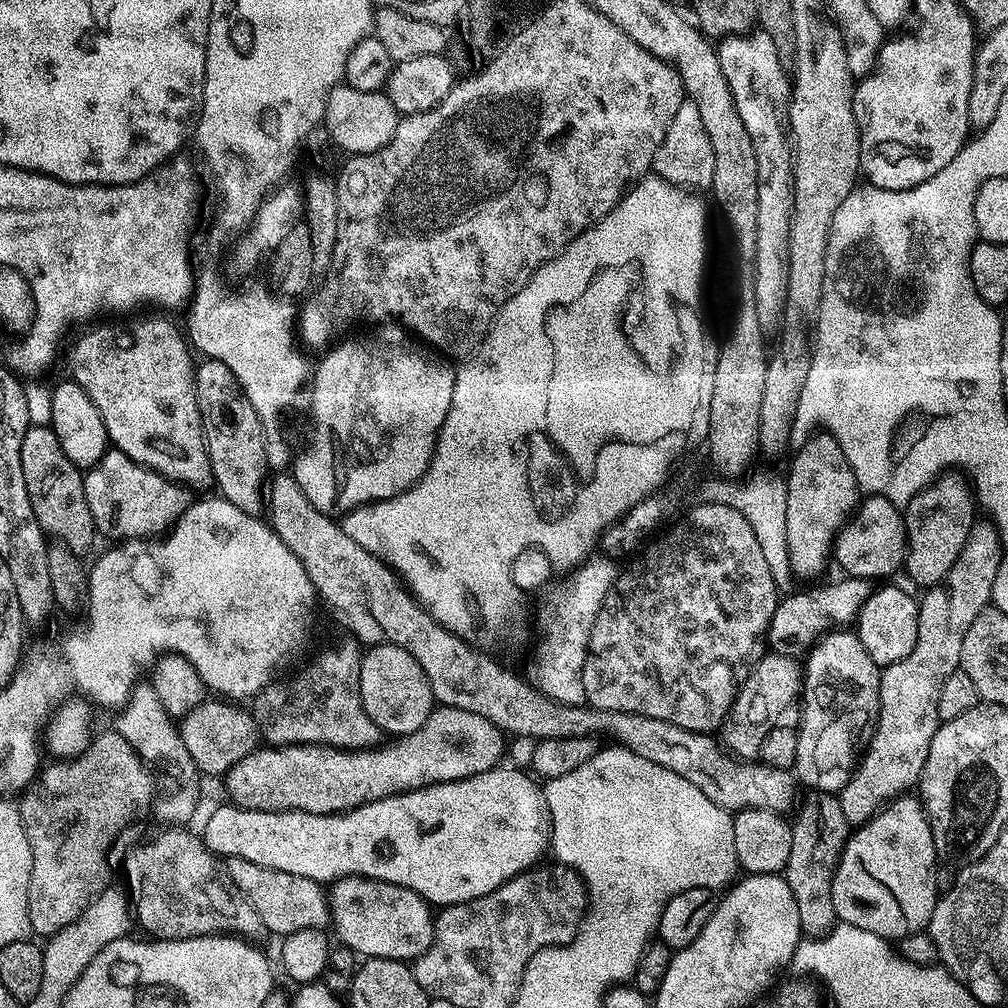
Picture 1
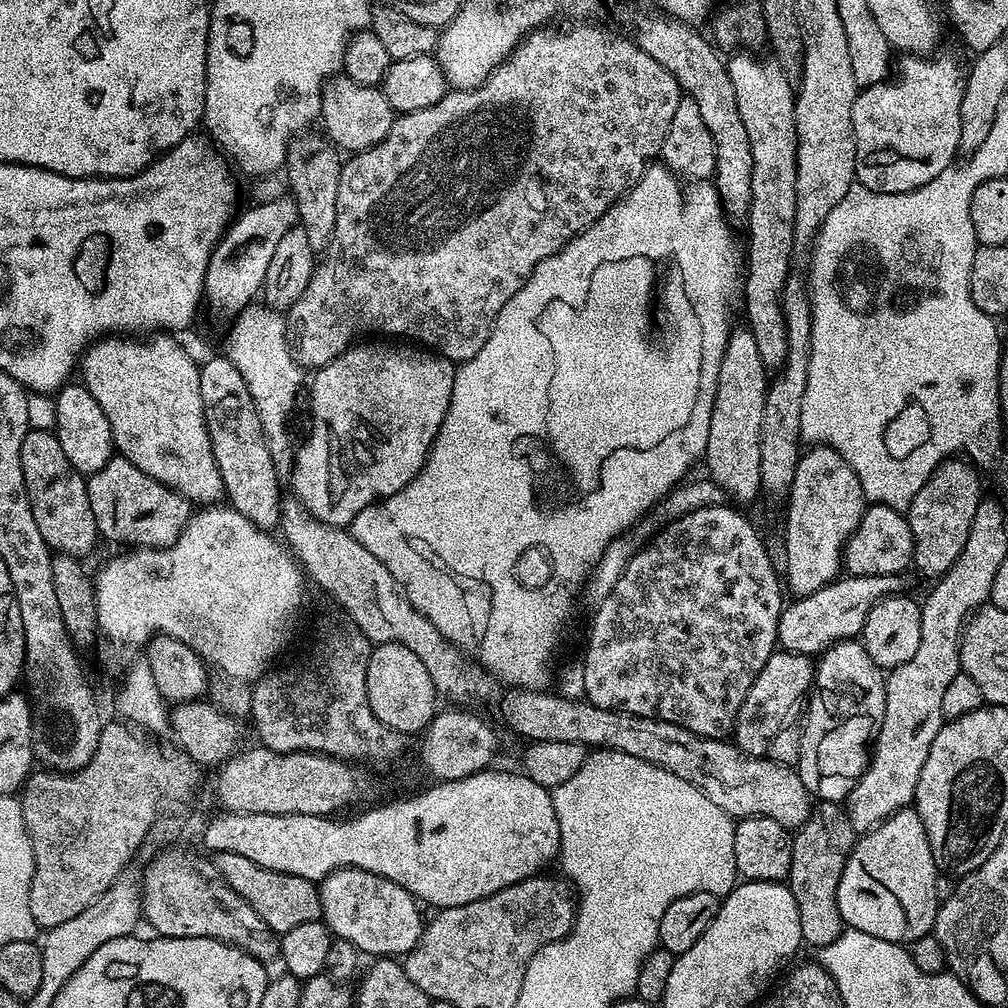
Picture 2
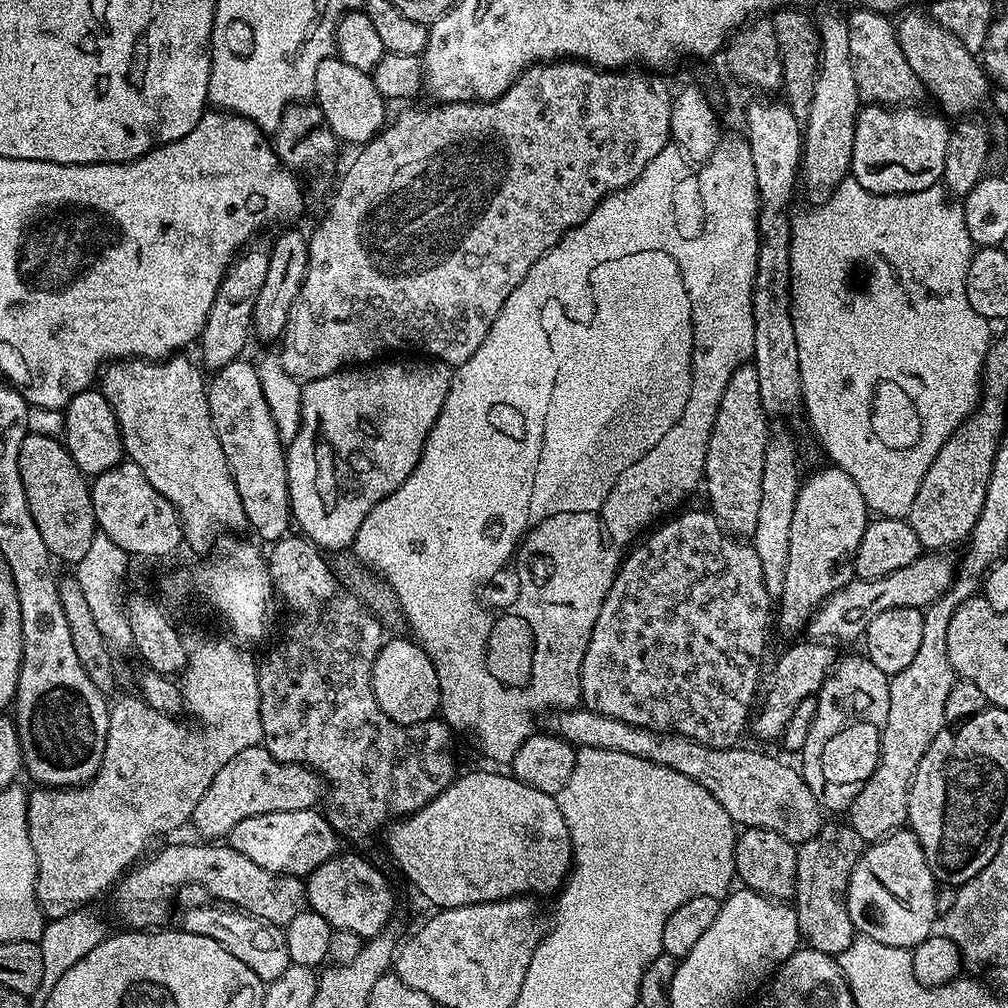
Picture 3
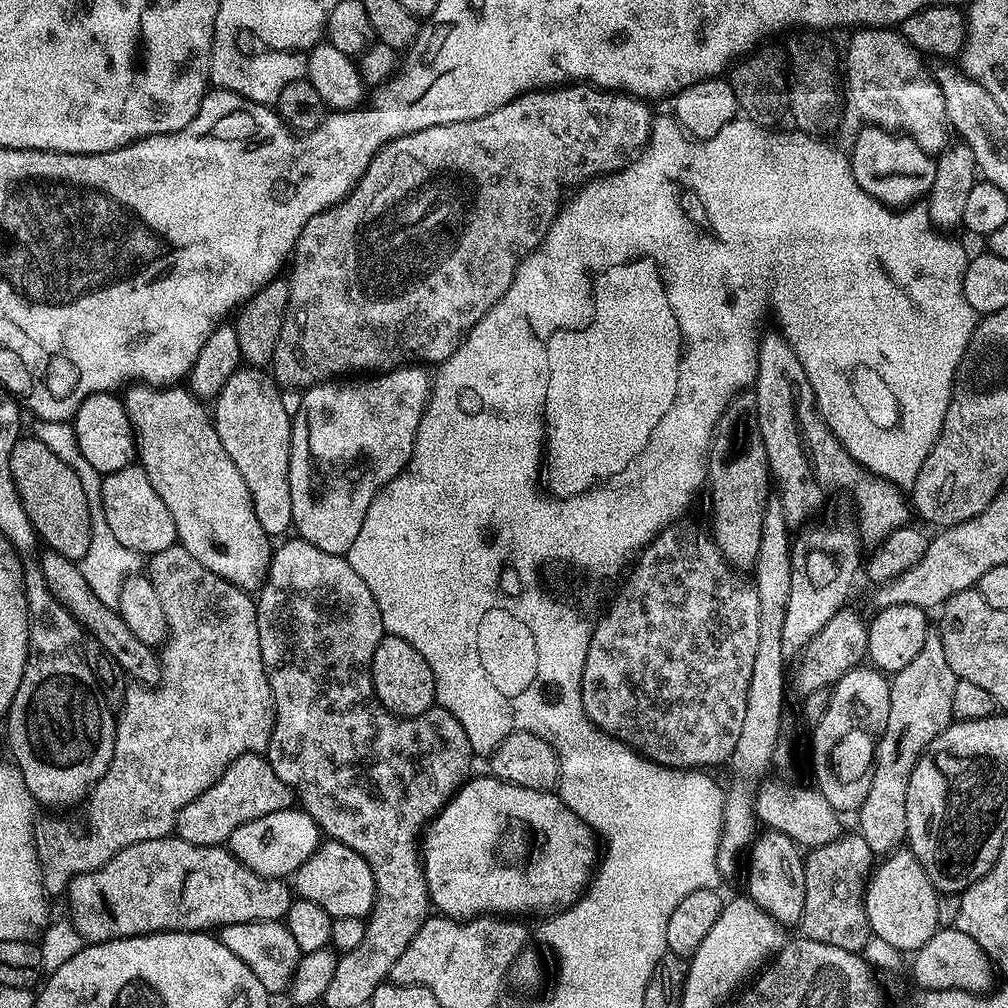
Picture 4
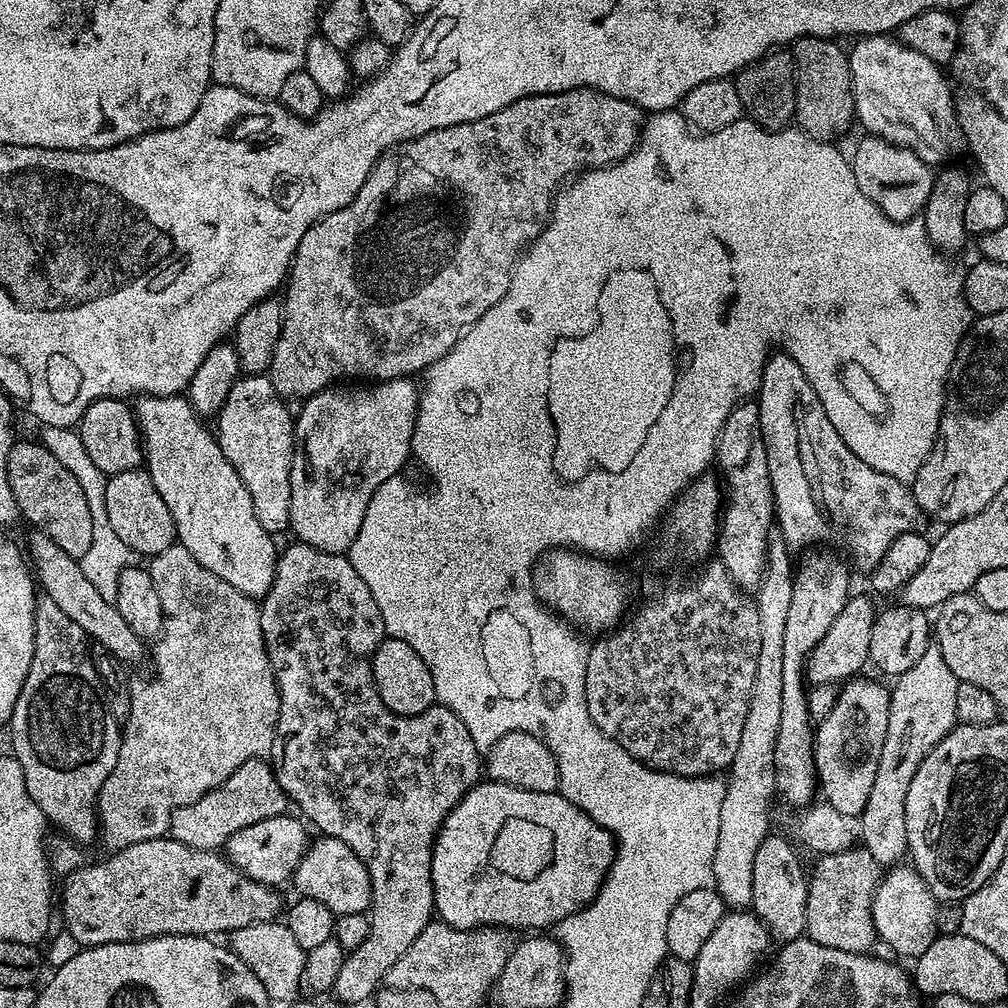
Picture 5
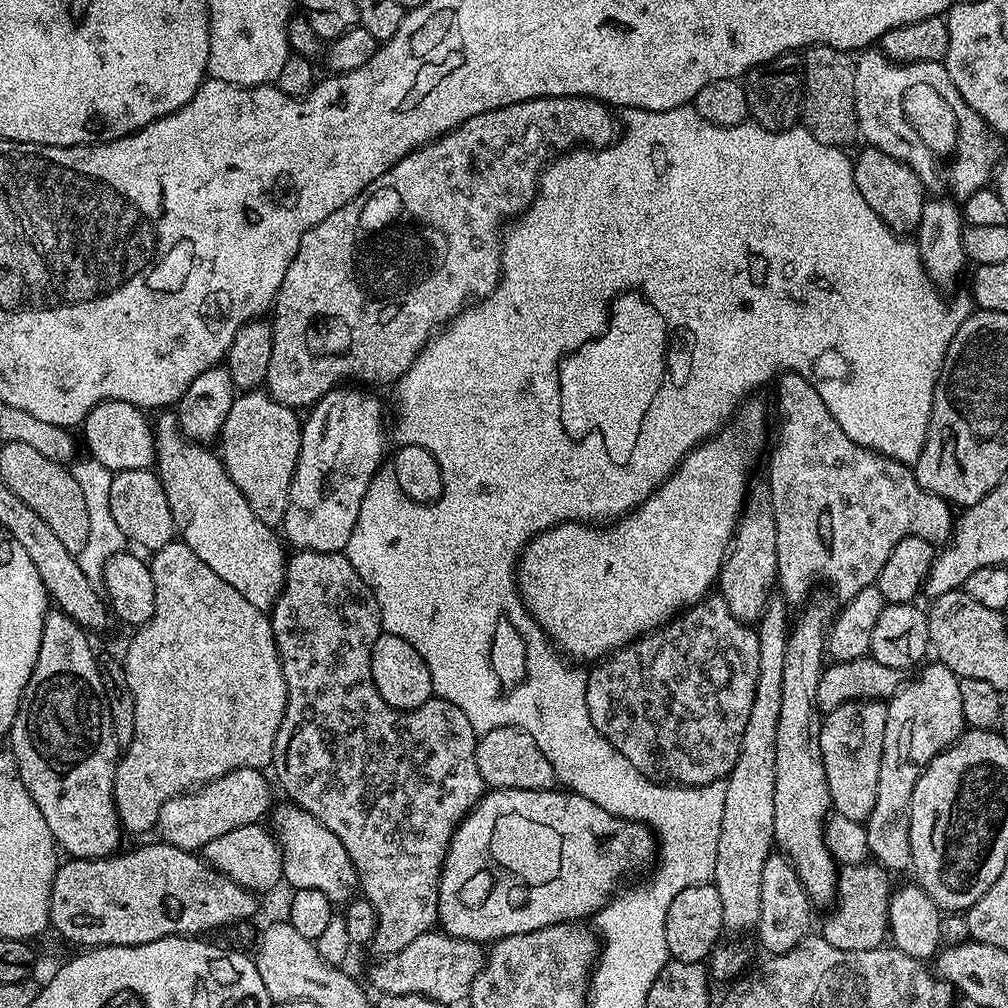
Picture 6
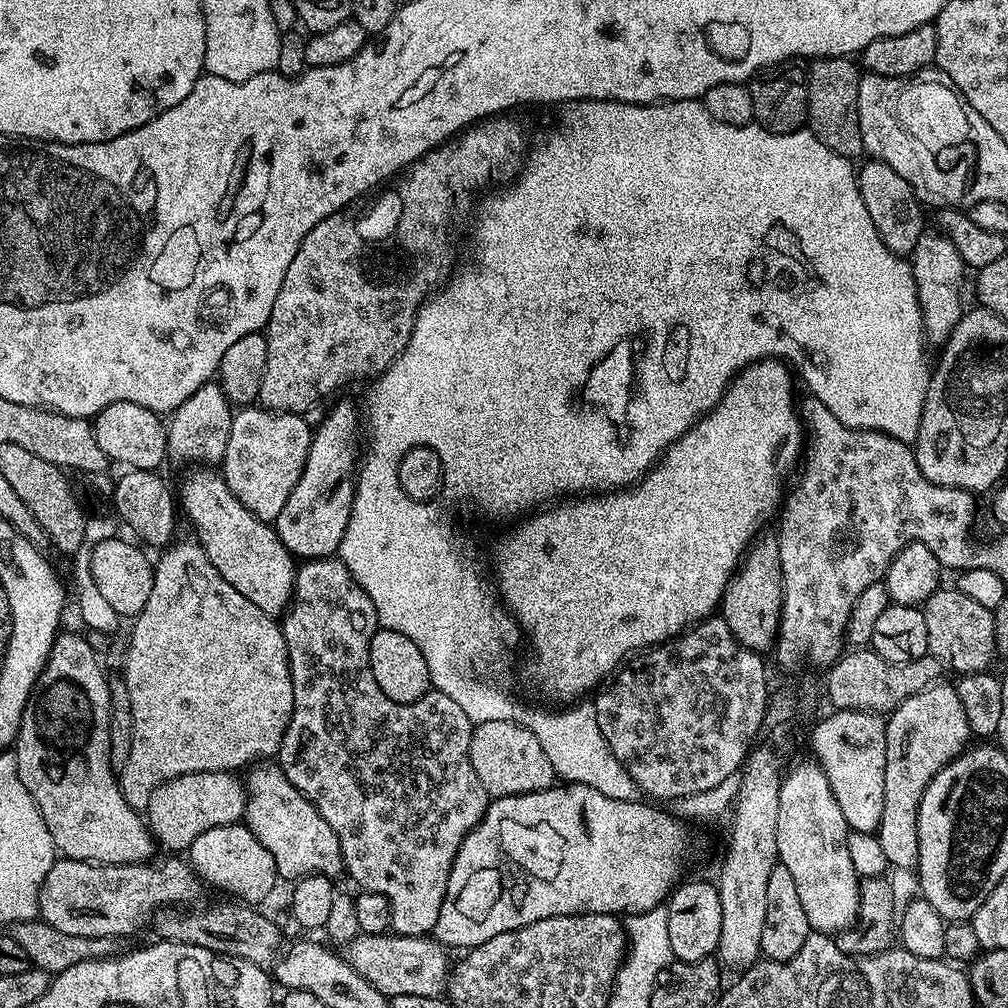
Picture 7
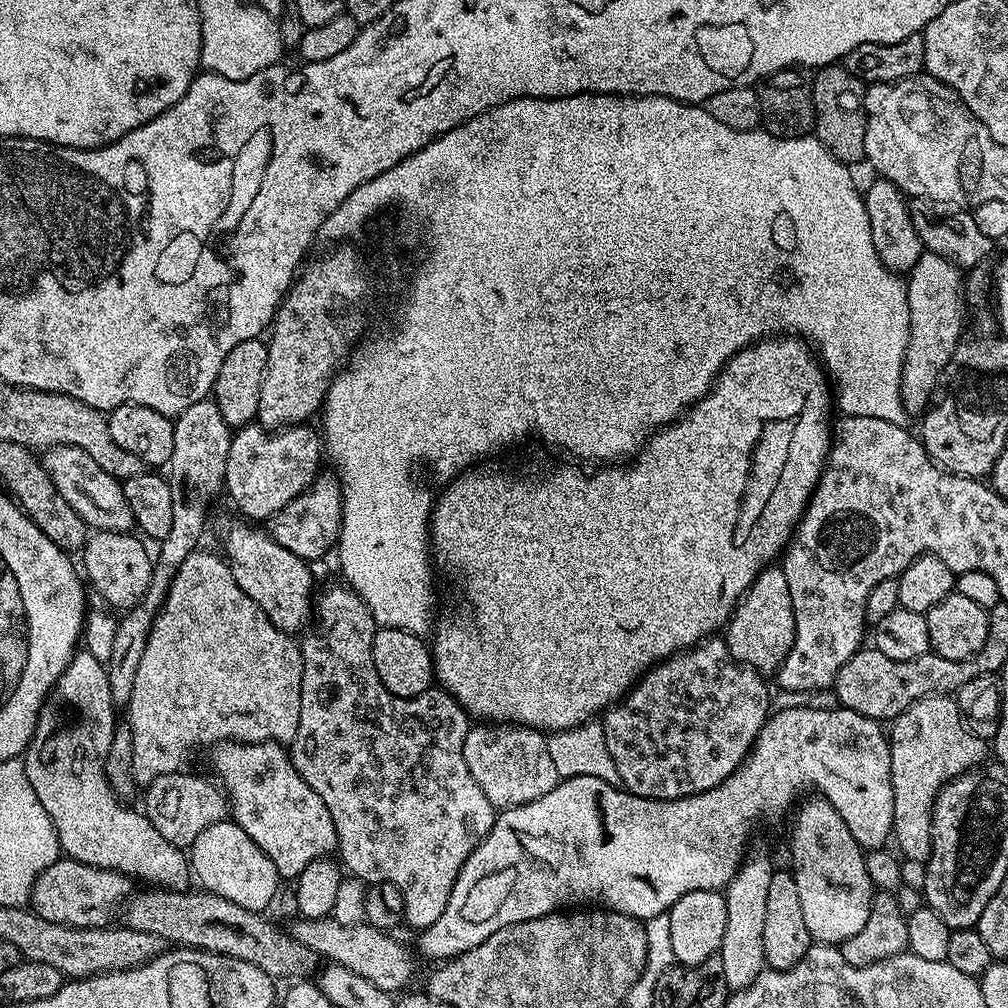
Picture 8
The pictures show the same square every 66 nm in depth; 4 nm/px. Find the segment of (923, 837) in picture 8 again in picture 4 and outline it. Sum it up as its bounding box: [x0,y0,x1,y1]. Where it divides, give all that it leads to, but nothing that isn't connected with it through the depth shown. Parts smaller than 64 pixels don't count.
[858,630,956,854]

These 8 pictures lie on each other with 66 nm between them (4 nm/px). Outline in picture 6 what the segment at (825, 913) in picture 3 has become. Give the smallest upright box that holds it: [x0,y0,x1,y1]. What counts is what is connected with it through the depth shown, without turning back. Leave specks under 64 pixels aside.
[822,862,894,950]

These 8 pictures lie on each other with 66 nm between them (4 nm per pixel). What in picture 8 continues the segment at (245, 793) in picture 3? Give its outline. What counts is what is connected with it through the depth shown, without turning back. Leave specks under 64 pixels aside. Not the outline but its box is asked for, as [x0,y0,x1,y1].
[143,770,229,849]

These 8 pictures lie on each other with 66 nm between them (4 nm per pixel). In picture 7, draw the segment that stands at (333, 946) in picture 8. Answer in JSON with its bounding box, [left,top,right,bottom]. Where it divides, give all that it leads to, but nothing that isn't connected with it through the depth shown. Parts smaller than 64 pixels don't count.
[346,935,450,997]

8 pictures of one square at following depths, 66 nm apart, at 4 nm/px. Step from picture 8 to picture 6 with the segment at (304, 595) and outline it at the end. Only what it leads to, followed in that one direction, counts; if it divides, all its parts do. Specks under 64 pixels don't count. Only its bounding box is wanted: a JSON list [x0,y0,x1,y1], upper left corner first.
[154,410,286,609]

